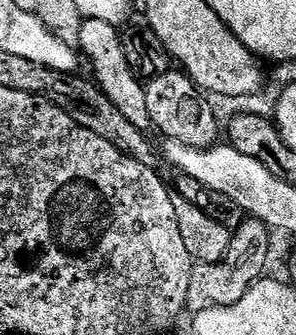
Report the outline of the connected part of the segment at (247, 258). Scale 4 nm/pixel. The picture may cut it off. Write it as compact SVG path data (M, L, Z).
M248 217L237 227L231 236L231 243L225 256L219 262L192 265L189 276L189 296L187 310L192 315L205 312L209 308L225 308L229 304L237 304L254 282L264 277L267 257L271 254L272 231L261 220Z

